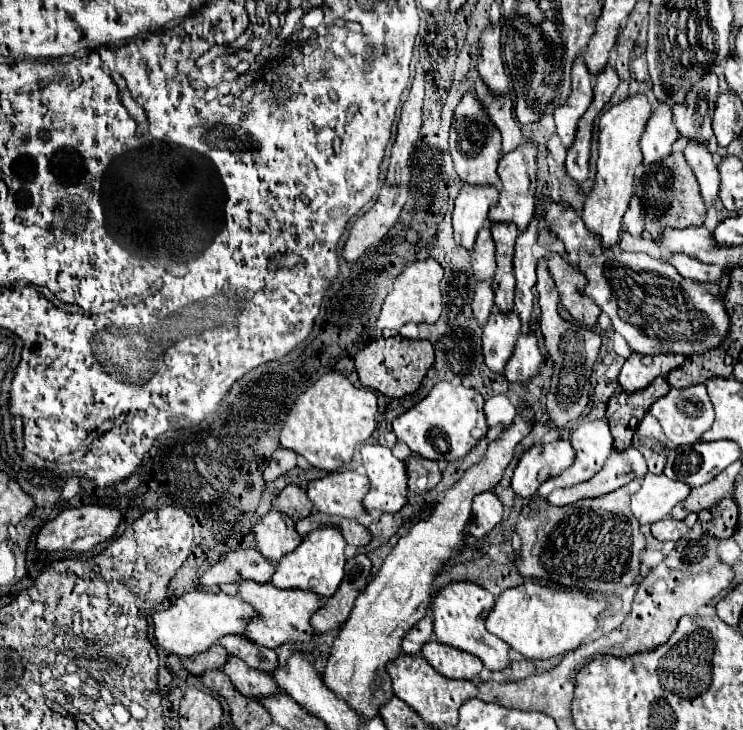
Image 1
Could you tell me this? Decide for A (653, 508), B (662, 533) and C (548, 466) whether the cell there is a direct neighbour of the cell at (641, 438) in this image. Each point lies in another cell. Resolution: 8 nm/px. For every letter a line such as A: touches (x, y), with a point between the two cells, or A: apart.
A: touches (656, 473)
B: apart
C: apart

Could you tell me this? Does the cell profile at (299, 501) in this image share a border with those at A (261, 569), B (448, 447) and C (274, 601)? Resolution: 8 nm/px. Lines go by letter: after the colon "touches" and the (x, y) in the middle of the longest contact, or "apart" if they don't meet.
A: apart
B: apart
C: apart

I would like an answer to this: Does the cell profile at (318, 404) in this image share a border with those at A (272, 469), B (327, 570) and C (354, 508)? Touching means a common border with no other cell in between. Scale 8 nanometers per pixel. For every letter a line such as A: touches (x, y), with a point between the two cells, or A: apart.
A: touches (291, 450)
B: apart
C: touches (336, 470)

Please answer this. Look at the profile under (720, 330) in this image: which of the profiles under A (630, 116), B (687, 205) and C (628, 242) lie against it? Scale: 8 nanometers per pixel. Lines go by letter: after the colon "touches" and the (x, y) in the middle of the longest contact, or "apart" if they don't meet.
A: touches (595, 233)
B: apart
C: touches (637, 251)

